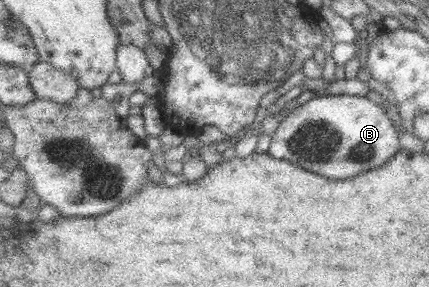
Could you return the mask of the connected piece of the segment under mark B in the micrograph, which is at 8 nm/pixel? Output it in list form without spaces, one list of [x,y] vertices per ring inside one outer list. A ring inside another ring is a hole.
[[[322,95],[296,108],[288,117],[282,118],[279,129],[273,135],[273,145],[269,153],[277,159],[292,161],[303,169],[332,180],[352,180],[368,171],[389,165],[404,149],[397,123],[392,121],[391,116],[391,109],[374,103],[370,97]]]

